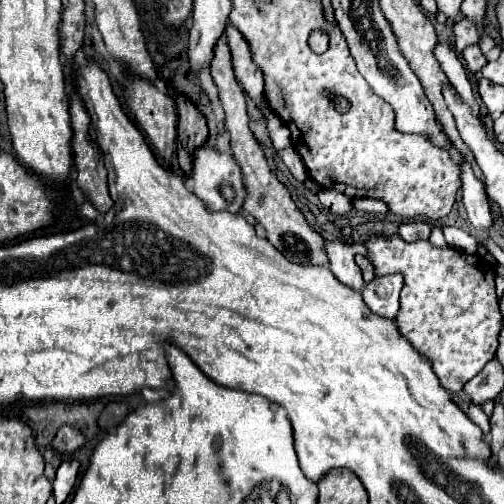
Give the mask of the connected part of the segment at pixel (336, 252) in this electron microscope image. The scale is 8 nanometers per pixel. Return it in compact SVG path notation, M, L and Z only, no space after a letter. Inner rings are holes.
M327 240L327 256L331 262L331 272L349 288L363 290L365 280L361 268L355 262L355 254L367 254L366 247L360 242L345 244L341 240Z

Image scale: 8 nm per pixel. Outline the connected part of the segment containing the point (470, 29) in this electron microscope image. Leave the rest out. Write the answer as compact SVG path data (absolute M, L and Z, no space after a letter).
M461 18L459 22L455 22L453 34L455 34L455 48L459 52L465 50L469 44L477 44L479 42L479 32L477 32L475 24L471 20L467 20L467 18Z

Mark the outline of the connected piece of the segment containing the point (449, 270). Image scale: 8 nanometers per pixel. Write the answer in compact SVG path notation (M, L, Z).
M373 236L365 246L369 248L375 276L403 274L401 310L397 316L399 332L431 362L443 388L461 392L463 384L493 360L499 346L503 326L495 294L495 268L481 256L453 248L435 248L427 240L409 244L399 236Z

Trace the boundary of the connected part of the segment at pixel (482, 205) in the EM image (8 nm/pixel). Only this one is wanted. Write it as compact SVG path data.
M469 162L463 164L461 182L463 182L463 186L461 186L463 204L465 204L467 218L469 218L471 226L475 226L479 230L489 230L491 224L493 224L491 210L489 210L489 204L487 204L487 198L485 198L483 184L473 176Z

